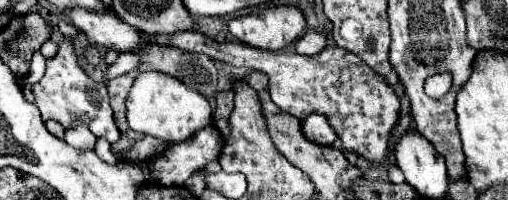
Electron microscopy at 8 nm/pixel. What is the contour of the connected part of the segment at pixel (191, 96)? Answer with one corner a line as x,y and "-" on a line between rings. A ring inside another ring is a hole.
145,70
137,74
129,96
127,96
127,122
129,128
135,132
151,134
155,138
183,142
191,138
195,132
211,124
211,106
209,100
199,94
191,92
183,82
169,74
161,74
157,70

